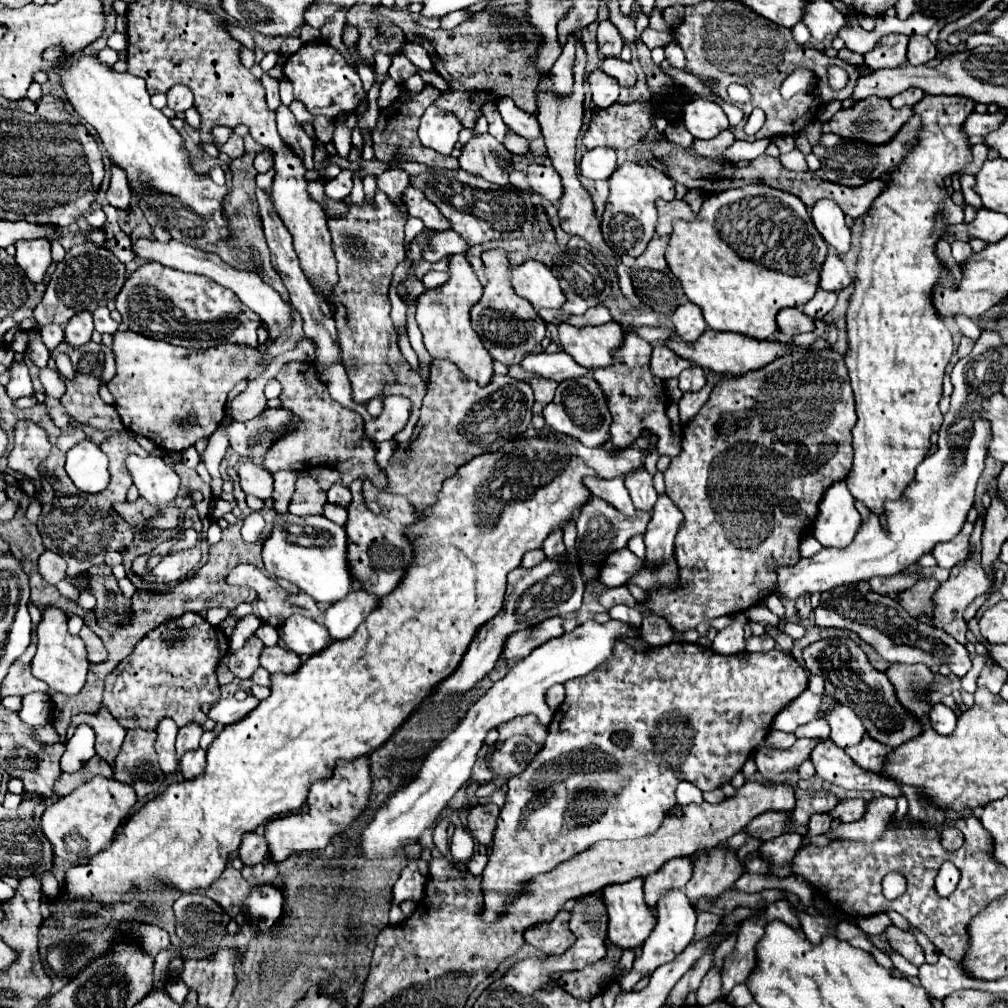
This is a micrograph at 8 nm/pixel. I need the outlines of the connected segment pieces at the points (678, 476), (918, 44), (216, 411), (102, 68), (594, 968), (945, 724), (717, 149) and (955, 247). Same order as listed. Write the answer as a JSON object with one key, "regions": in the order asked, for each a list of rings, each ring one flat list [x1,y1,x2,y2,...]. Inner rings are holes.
{"regions":[[[818,348,818,350,798,350,798,352,794,352,794,354,786,354,786,356,782,356,782,358,776,358,774,362,770,362,768,366,764,366,764,368,760,368,760,370,754,370,754,372,748,372,748,374,744,374,744,376,736,376,736,378,728,378,728,376,724,376,716,386,714,386,714,390,712,390,712,394,710,394,710,398,708,398,708,402,700,408,700,412,686,424,686,434,684,434,684,430,682,430,682,454,678,456,678,458,674,458,672,462,670,462,670,466,668,466,668,470,664,472,664,480,666,480,666,494,674,500,674,504,678,506,678,508,682,508,682,514,684,514,684,524,680,526,680,532,678,532,678,536,676,536,676,544,674,544,674,558,676,558,676,564,678,564,678,580,672,584,672,586,654,586,652,590,648,590,648,598,644,600,644,606,646,608,650,608,654,614,658,614,658,616,662,616,662,618,666,618,678,632,686,632,686,630,692,630,692,628,696,628,700,622,708,622,708,620,712,620,712,618,718,618,718,616,732,616,732,614,738,614,738,612,744,612,744,610,748,610,750,606,756,606,756,604,762,604,770,594,776,594,778,596,778,592,774,592,774,580,776,580,776,572,770,572,770,570,766,570,766,566,764,566,764,562,766,562,766,558,768,556,772,556,772,558,776,558,776,562,778,562,778,566,794,566,796,562,798,562,798,546,800,546,800,542,802,542,802,534,806,532,806,528,810,528,812,524,814,524,814,518,816,518,816,514,818,514,818,504,820,504,820,500,822,500,822,496,824,496,824,492,834,484,834,482,838,482,838,480,844,480,846,476,848,476,848,472,850,472,850,468,852,468,852,458,854,458,854,452,852,452,852,428,854,428,854,424,856,424,856,410,854,410,854,394,852,394,852,388,850,388,850,378,848,378,848,370,846,370,846,366,844,366,844,356,840,356,838,352,834,352,832,348]],[[910,36,908,42,908,62,918,66,936,58,936,46,926,36]],[[118,330,112,338,116,376,106,386,114,396,114,406,122,424,132,432,150,438,156,446,168,452,182,452,194,446,198,438,210,436,224,418,228,392,248,372,254,372,258,361,262,362,256,348,238,344,218,344,208,350,194,352,162,340,146,338,132,330],[202,372,206,376,210,374,208,382]],[[62,46,48,48,42,56,44,60,56,64,54,72,60,78,68,102,82,116,82,120,88,122,98,132,110,160,118,164,122,170,126,170,132,194,152,226,162,226,172,234,174,240,196,248,216,244,218,240,228,238,228,220,222,214,222,202,228,192,226,186,216,186,208,176,196,174,192,170,190,156,184,148,184,140,172,128,170,120,150,104,150,94,146,92,146,82,142,78,130,76,128,72,126,74,114,72,114,68,100,62,98,56,78,56,78,58,70,56,64,52]],[[610,944,608,954,602,960,598,960,596,964,590,964,578,972,556,972,550,978,560,988,564,988,568,994,572,994,574,998,590,1000,594,998,594,994,600,994,606,990,618,966,618,960,620,960,620,948]],[[934,704,930,708,930,720,928,726,938,734,950,734,956,728,956,714,952,708,944,704]],[[726,130,718,138,708,140,708,142,706,140,694,140,694,152,702,154,702,156,710,156,710,158,722,158,724,150,728,146,732,146,732,142,734,142,734,136,730,130]],[[956,240,956,242,952,244,952,256,954,256,960,264,964,264,964,262,972,256,972,248,970,248,970,244]]]}

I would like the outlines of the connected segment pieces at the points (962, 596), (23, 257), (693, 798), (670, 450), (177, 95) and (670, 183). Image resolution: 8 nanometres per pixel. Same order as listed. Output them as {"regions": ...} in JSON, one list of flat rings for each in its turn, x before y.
{"regions":[[[978,520,974,524,974,532,972,532,972,538,970,538,970,556,968,560,964,560,962,564,956,564,952,570,950,570,950,578,940,584,940,588,936,590,934,594,934,614,932,614,932,624,936,628,942,628,946,630,950,636,954,636,960,644,966,644,966,622,962,618,964,610,968,608,968,604,984,594,990,586,990,578,988,574,984,572,982,564,980,564,980,540,978,540]],[[46,238,22,240,16,244,16,262,32,282,40,282,52,264,50,242]],[[690,782,678,784,676,798,678,798,678,804,680,804,680,806,686,806,686,804,702,804,702,802,704,802,702,790,694,788,694,784,690,784]],[[626,334,622,340,622,348,614,352,614,364,610,364,610,368,594,370,594,380,598,380,598,386,602,388,608,408,612,412,612,444,624,448,626,444,638,440,642,432,654,432,662,442,662,448,658,448,658,452,672,460,680,452,682,436,670,430,670,420,666,416,668,398,664,394,662,380,650,372,650,354,652,344,642,340,638,334]],[[176,84,174,88,170,88,166,96,168,96,168,108,172,108,174,112,186,112,188,108,192,108,192,102,194,102,192,92,182,84]],[[624,162,614,170,614,174,608,178,610,182,610,196,604,206,602,214,602,236,606,244,618,254,628,254,632,258,640,256,648,242,654,238,654,226,656,226,656,198,674,198,674,180,668,178,662,170,640,164,640,162]]]}

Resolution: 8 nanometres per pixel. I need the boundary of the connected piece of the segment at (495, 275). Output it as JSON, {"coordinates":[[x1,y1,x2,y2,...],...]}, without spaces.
{"coordinates":[[500,250,484,252,482,262,486,268,488,284,484,288,482,300,478,304,474,304,474,308,470,312,472,314,472,326,474,326,476,334,482,336,482,342,494,360,498,360,506,366,520,364,524,356,542,352,540,342,546,336,544,320,534,312,534,308,528,304,528,300,514,294,514,288,510,286,508,254,504,254]]}

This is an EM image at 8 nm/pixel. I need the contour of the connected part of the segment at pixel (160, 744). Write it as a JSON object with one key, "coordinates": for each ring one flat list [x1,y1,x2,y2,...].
{"coordinates":[[162,718,156,726,156,742,154,742,154,748,158,752,158,764,160,768,166,772,166,774,174,773,178,765,176,757,176,734,178,734,178,728,174,724,174,720,170,718]]}

